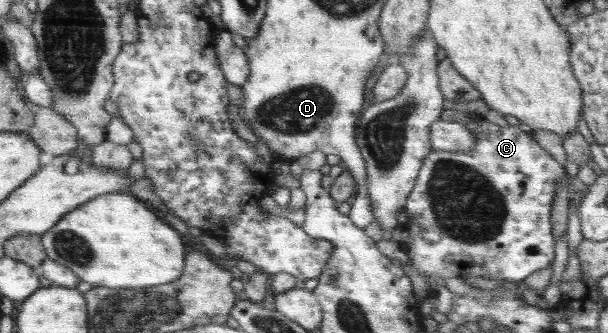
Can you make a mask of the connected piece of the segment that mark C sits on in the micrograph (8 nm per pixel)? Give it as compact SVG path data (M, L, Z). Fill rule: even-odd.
M484 117L480 121L464 124L474 135L475 144L470 151L431 150L422 160L416 182L406 198L403 211L407 215L408 248L412 263L402 265L411 279L415 298L423 301L432 295L426 276L440 285L451 277L468 278L469 275L494 279L510 287L521 284L531 273L550 267L555 258L555 237L552 233L551 211L557 194L557 185L567 179L566 171L533 136L518 126L501 127Z

